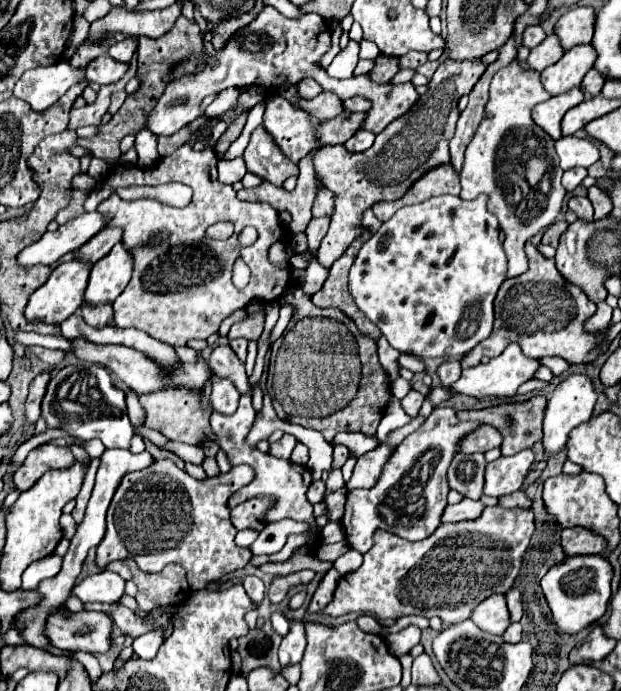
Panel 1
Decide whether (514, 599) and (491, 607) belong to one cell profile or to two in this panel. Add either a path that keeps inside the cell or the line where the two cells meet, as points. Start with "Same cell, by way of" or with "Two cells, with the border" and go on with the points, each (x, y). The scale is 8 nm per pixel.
Two cells, with the border (505, 595), (507, 600), (507, 607), (511, 616), (511, 623)

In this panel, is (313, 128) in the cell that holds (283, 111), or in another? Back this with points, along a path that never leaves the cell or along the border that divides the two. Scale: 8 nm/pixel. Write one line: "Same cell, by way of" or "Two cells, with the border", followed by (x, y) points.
Same cell, by way of (299, 116)

